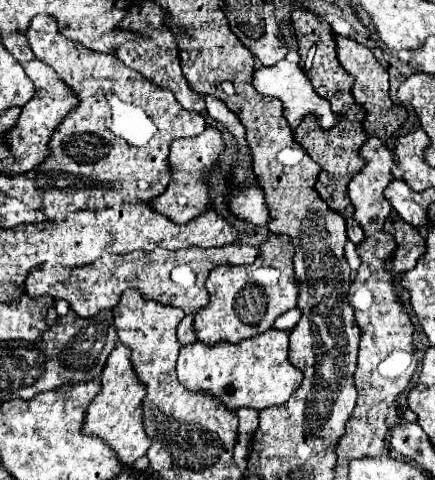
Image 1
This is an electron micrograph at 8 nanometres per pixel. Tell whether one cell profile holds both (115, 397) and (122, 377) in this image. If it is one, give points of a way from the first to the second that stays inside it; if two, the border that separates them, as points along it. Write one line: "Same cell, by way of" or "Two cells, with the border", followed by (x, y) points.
Same cell, by way of (119, 388)

